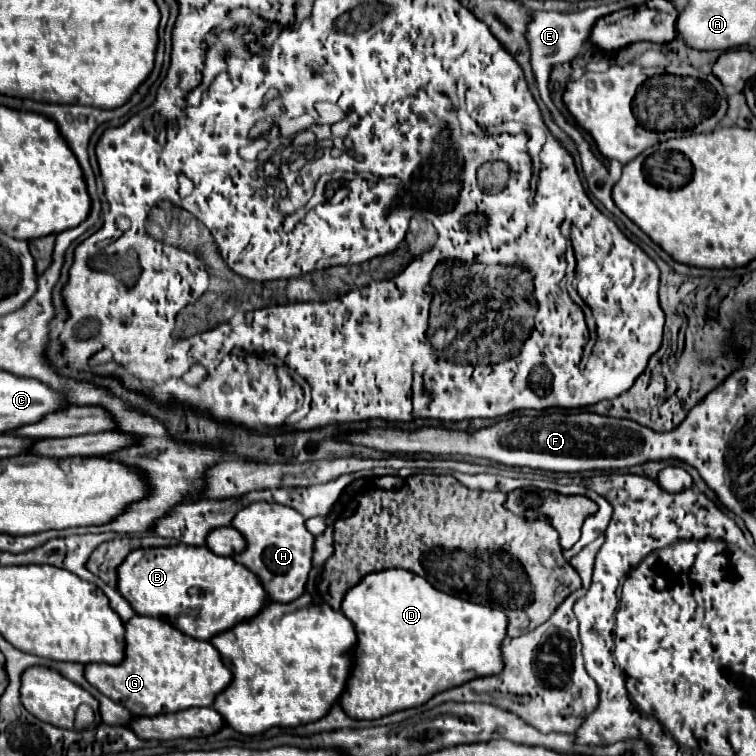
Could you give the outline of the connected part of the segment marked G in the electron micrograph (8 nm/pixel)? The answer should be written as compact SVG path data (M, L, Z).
M133 616L125 624L125 658L117 666L85 666L87 682L135 716L157 716L187 710L191 706L211 706L215 692L231 682L231 672L223 666L219 652L205 640L195 640L175 626Z

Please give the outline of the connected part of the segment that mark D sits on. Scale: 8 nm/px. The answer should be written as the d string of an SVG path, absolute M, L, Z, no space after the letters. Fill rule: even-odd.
M383 570L365 576L343 598L341 612L353 622L357 644L345 690L339 698L341 708L355 720L377 720L397 710L417 708L437 692L465 684L477 676L501 672L499 644L505 638L507 616L501 610L471 604L435 590L427 580L409 570Z

